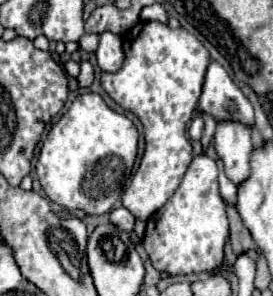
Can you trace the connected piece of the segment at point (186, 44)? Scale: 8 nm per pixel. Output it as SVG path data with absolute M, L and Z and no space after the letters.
M138 21L122 37L126 53L124 65L116 73L102 71L102 89L126 111L132 111L144 125L146 149L132 185L122 195L122 205L136 219L150 219L178 189L194 149L186 135L186 127L202 93L204 75L210 65L208 49L186 29L170 29L160 21Z

